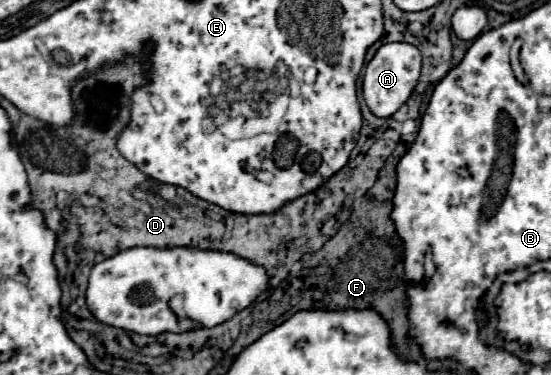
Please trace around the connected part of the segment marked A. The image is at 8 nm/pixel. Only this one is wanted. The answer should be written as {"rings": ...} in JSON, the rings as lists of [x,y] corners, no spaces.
{"rings":[[[384,44],[380,50],[374,54],[370,64],[366,66],[364,80],[362,80],[362,94],[368,104],[368,108],[380,116],[392,116],[412,94],[418,76],[420,76],[420,50],[412,44]]]}

